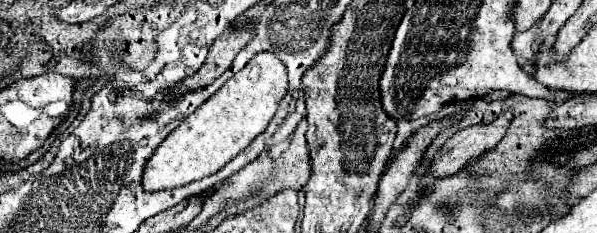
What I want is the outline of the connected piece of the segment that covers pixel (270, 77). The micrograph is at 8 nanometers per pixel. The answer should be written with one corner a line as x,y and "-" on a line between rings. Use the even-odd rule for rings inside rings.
273,53
255,55
247,67
235,73
233,79
223,85
223,89
219,89
211,99
203,103
203,107
195,111
195,115
189,115
173,133
165,137
165,141
157,147
145,165
143,189
171,189
217,173
239,151
243,151
263,131
263,127
269,125
285,93
285,65
-
253,65
257,65
259,71
253,71

